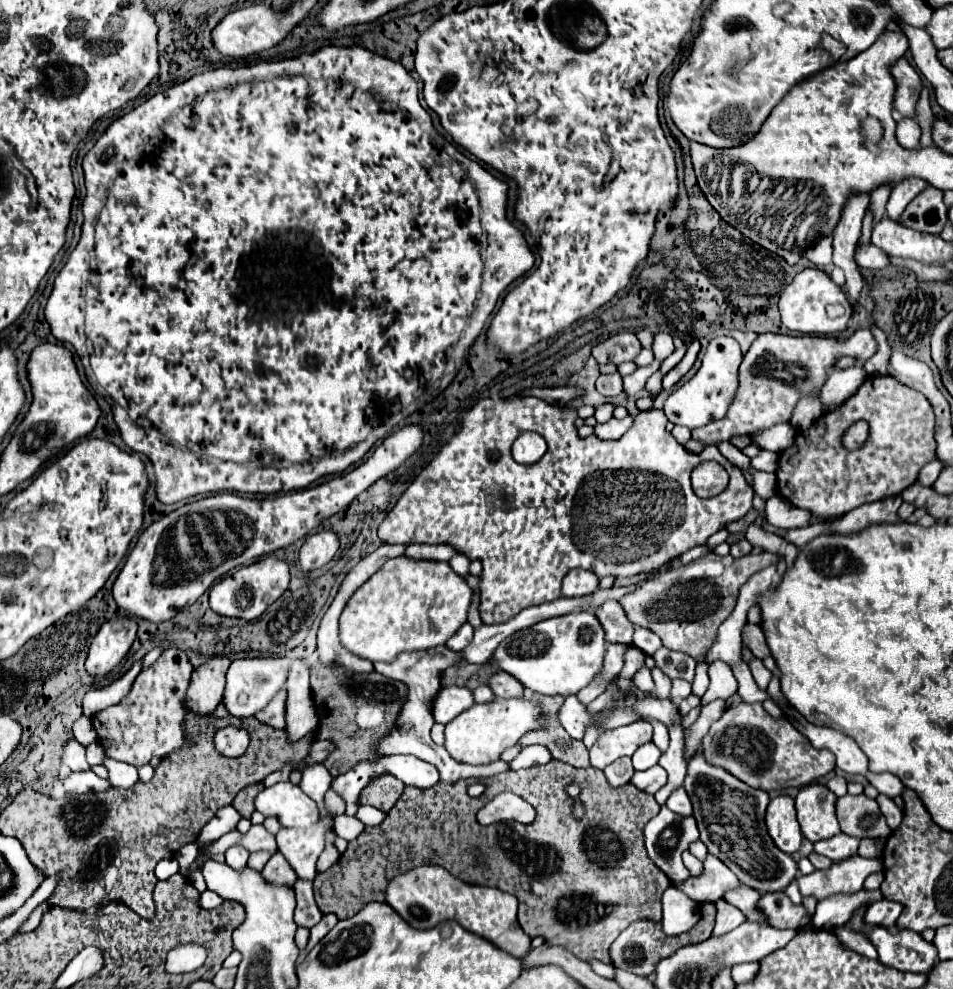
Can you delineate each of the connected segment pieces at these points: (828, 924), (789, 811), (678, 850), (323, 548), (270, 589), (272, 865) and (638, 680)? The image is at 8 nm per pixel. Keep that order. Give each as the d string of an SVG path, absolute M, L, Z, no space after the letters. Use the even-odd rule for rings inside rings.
M859 890L857 894L837 894L821 900L817 904L815 916L813 916L813 928L821 930L835 930L843 924L847 924L849 916L855 914L855 910L873 904L881 900L881 892L878 890Z
M777 796L767 806L765 816L767 832L773 838L775 846L785 854L793 854L799 850L803 834L799 830L799 822L795 818L795 802L789 796Z
M657 802L659 804L659 814L647 822L643 834L645 834L645 848L647 848L647 854L649 858L657 864L657 868L661 868L661 872L669 878L671 886L677 886L681 882L685 882L689 878L689 870L685 868L683 860L681 860L681 854L687 850L687 846L693 842L693 840L699 840L699 830L697 830L697 824L693 818L683 818L683 816L677 816L673 814L671 810L667 810L665 802Z
M321 530L305 540L299 552L299 564L303 570L315 570L333 560L339 550L339 538L331 530Z
M265 556L259 562L239 568L221 578L209 592L209 606L213 612L221 616L255 620L267 610L267 606L271 606L287 590L287 586L289 586L289 566L275 556Z
M275 852L271 860L263 868L263 878L271 884L281 884L281 886L293 886L297 880L295 870L289 866L289 862L283 858L281 852Z
M641 668L635 676L635 682L633 682L641 692L653 692L655 690L655 684L653 684L653 678L651 678L651 672L649 668Z

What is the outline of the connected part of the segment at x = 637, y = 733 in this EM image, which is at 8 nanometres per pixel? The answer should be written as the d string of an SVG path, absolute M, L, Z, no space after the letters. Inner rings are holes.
M633 722L629 726L615 728L597 738L589 750L591 766L603 770L621 756L631 756L641 744L649 742L653 726L649 722Z

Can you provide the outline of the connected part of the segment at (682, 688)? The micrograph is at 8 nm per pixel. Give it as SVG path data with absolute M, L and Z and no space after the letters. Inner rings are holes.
M673 680L673 688L671 688L671 696L677 696L675 700L683 700L691 694L691 684L687 680Z

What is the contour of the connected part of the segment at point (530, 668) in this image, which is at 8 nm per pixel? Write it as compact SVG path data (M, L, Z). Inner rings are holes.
M573 612L565 616L555 616L543 622L537 622L525 630L517 630L497 646L489 664L517 678L525 688L539 694L577 694L585 688L603 666L605 640L603 628L595 614L591 612Z

